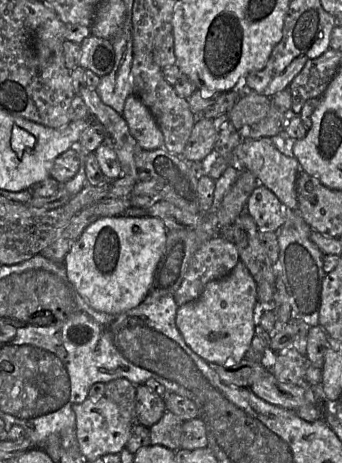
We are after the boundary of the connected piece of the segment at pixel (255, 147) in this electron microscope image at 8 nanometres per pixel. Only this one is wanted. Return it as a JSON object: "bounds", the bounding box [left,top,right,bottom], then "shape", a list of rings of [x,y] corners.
{"bounds":[208,137,299,209],"shape":[[[268,137],[260,139],[244,138],[235,147],[231,159],[218,156],[208,174],[213,180],[217,180],[228,166],[233,166],[238,170],[247,169],[251,171],[258,182],[272,191],[279,201],[289,209],[297,209],[296,180],[299,171],[299,162],[294,156],[283,154],[275,142]]]}

